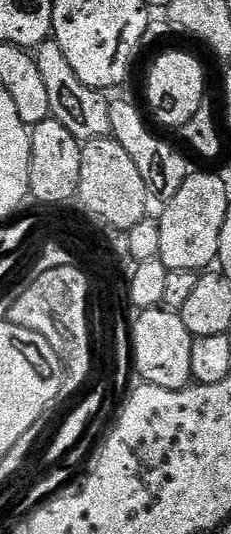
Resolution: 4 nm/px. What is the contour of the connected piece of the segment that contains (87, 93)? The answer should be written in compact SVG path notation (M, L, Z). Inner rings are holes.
M52 39L44 41L42 45L37 46L35 56L43 84L50 97L50 118L63 123L63 127L67 127L67 131L71 131L71 135L75 135L75 139L82 143L110 136L110 98L102 90L87 87L87 83L79 80L79 75L71 71L71 63L67 63L63 51L59 51L59 43Z

